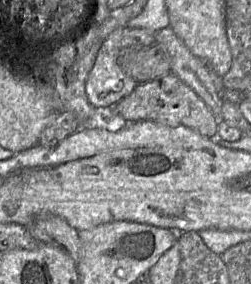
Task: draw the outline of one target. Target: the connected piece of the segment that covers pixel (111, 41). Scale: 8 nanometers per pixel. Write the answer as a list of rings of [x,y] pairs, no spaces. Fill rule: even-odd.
[[[123,26],[114,30],[104,40],[85,83],[85,93],[92,106],[95,108],[113,107],[134,90],[138,85],[137,81],[121,69],[118,60],[121,56],[126,56],[133,50],[154,45],[155,32],[151,29]]]

